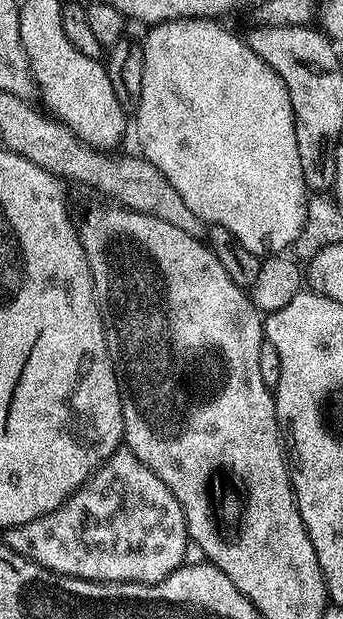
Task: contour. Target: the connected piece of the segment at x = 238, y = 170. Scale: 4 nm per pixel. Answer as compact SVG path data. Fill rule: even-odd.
M178 22L156 24L146 29L147 37L141 43L145 54L145 75L141 81L141 98L139 105L133 110L133 132L139 135L139 148L144 160L153 162L169 178L173 190L181 194L185 206L203 220L204 225L225 226L253 254L261 258L283 254L294 245L295 239L301 234L301 226L305 226L307 201L309 193L305 186L305 178L301 174L301 158L297 154L297 134L295 119L289 102L289 90L285 90L285 82L275 73L258 54L247 45L246 39L234 36L219 22Z

